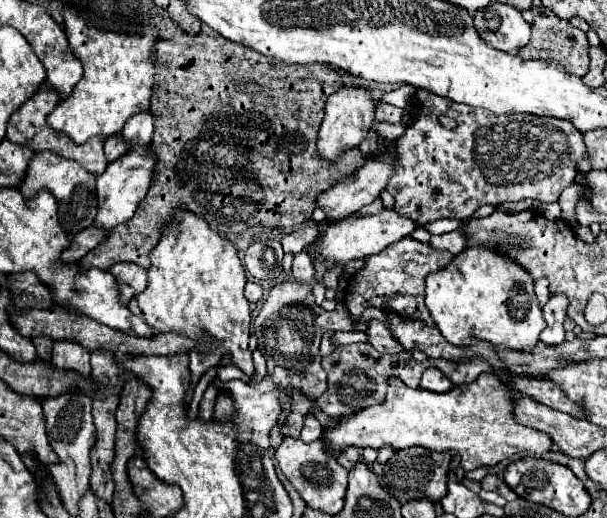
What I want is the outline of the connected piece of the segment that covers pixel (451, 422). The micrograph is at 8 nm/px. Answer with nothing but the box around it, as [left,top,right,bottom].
[323,373,587,471]

